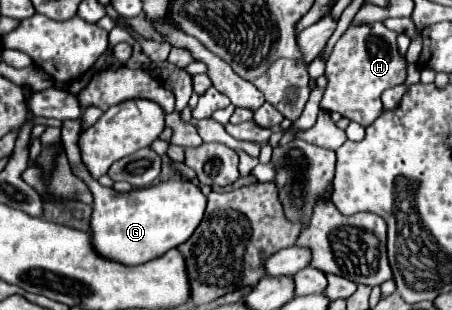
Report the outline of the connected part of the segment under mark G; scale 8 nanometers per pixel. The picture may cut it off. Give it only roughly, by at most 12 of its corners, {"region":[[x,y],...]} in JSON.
{"region":[[82,118],[62,122],[68,162],[94,196],[92,248],[124,266],[180,246],[204,216],[192,182],[132,192],[80,172]]}

